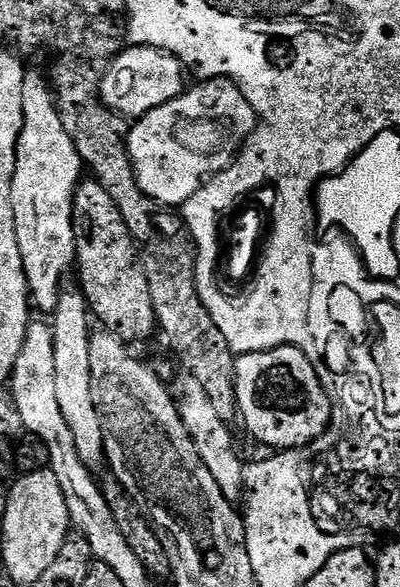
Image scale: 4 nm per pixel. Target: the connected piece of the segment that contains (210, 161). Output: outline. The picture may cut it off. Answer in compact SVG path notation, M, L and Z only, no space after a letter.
M217 75L212 79L205 79L202 81L205 81L202 85L197 85L194 89L192 89L192 87L186 88L175 99L163 103L163 107L155 107L147 115L136 118L136 120L132 122L129 130L129 140L127 144L129 147L129 158L133 164L133 174L137 176L137 182L142 191L159 205L164 205L166 207L180 207L184 205L185 201L191 199L191 195L195 195L195 191L199 191L199 187L204 185L214 173L222 173L225 168L234 161L237 154L241 152L242 147L245 146L246 139L252 135L254 129L256 129L259 124L256 108L250 104L248 97L244 97L244 95L241 94L240 88L238 88L232 80Z

